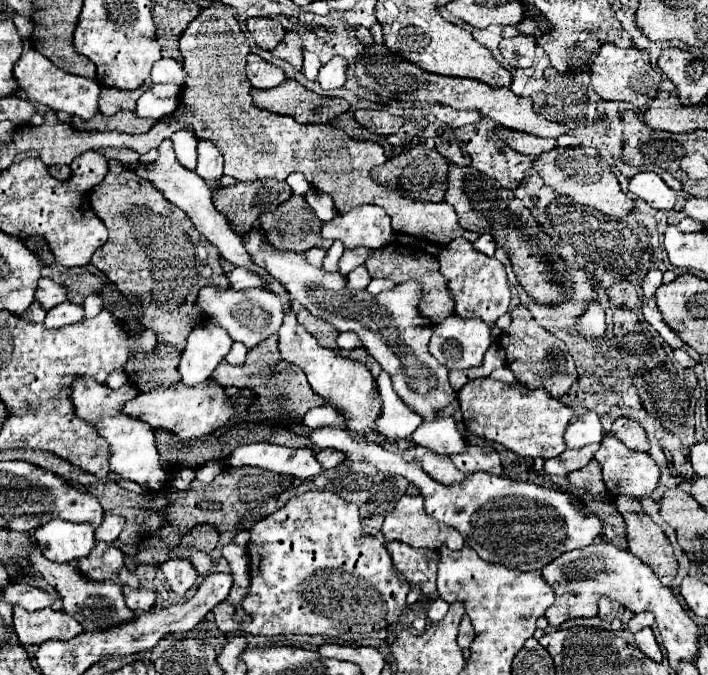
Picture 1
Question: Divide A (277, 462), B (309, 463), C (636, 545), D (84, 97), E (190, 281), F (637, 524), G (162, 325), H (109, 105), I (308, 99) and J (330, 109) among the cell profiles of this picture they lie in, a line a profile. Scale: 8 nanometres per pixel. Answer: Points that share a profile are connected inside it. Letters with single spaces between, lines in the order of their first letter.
A B
C F
D
E G
H
I J

